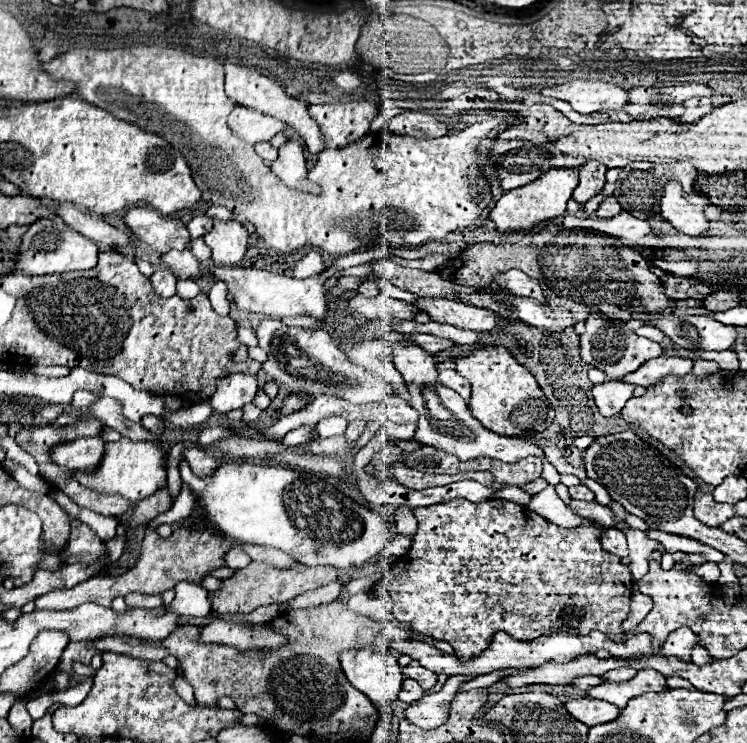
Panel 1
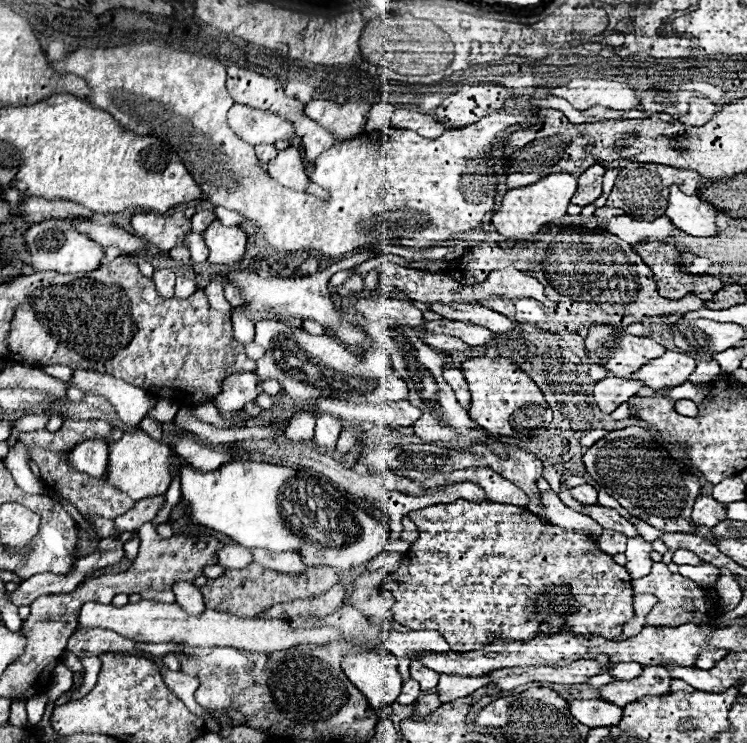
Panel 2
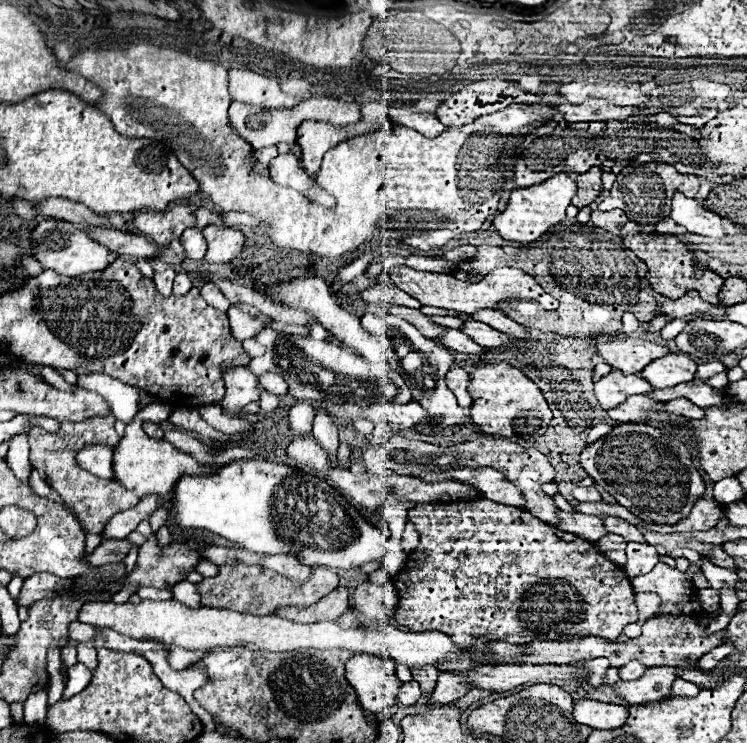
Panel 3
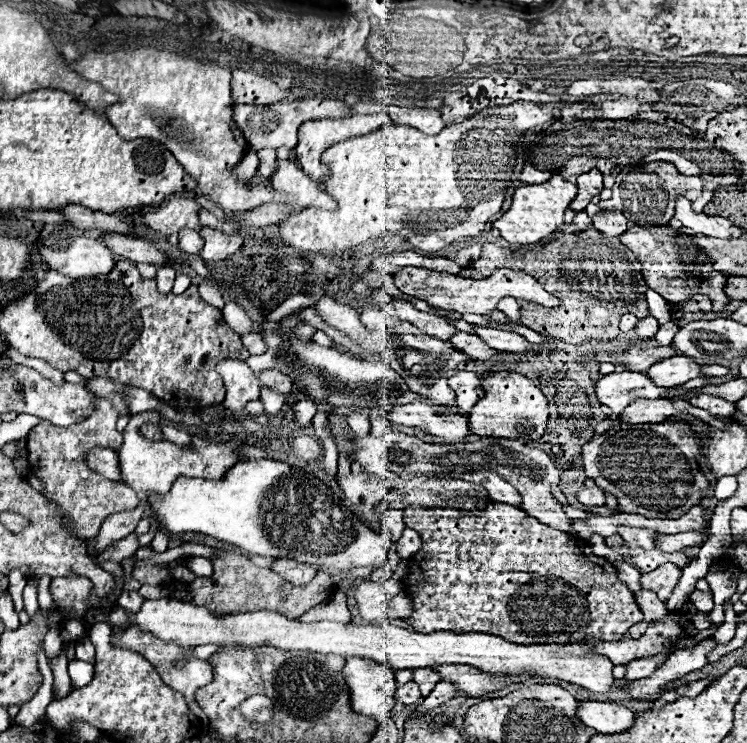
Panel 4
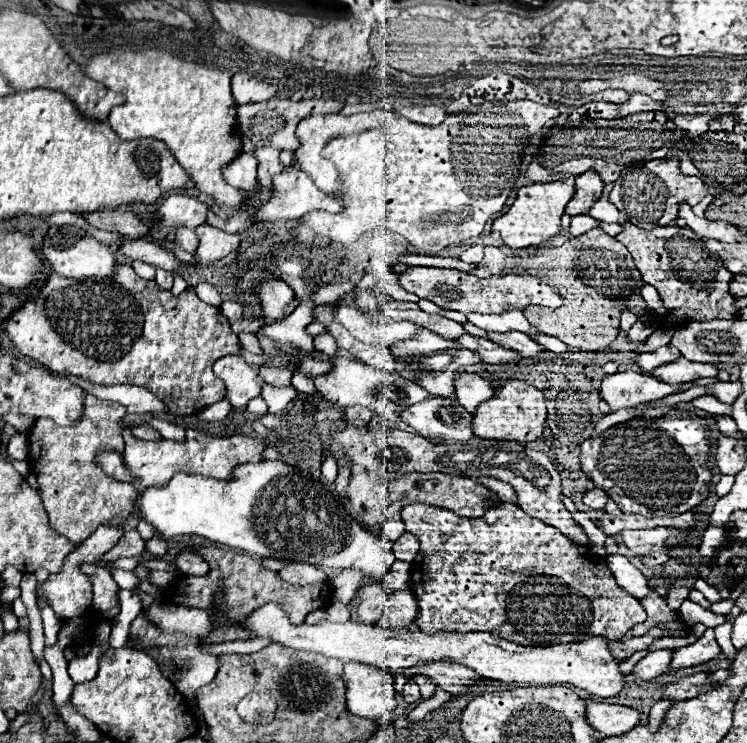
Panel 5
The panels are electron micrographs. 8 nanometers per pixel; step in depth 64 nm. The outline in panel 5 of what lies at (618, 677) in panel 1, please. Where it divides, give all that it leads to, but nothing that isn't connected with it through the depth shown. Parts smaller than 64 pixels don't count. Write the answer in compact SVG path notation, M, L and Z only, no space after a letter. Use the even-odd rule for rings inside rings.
M656 650L646 654L632 670L632 674L640 680L652 680L658 676L658 672L664 672L670 664L672 658L672 650Z

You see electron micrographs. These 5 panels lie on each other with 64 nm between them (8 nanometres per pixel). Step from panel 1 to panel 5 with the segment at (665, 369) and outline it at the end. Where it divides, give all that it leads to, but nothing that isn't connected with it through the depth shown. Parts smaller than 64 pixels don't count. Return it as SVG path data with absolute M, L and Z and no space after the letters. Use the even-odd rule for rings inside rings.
M680 358L680 360L674 360L672 364L662 364L662 366L654 368L652 376L666 384L682 384L682 382L716 376L716 366L714 364L698 364L698 362Z

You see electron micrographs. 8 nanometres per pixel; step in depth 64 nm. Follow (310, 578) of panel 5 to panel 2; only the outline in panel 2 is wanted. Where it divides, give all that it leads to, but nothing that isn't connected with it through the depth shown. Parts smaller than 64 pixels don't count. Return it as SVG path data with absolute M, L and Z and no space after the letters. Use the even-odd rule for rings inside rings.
M254 548L250 550L252 556L254 556L254 562L262 564L264 568L270 568L270 570L276 570L276 572L284 572L284 574L292 574L292 576L298 576L306 570L306 566L302 564L300 556L298 554L284 554L284 552L266 552L262 548Z

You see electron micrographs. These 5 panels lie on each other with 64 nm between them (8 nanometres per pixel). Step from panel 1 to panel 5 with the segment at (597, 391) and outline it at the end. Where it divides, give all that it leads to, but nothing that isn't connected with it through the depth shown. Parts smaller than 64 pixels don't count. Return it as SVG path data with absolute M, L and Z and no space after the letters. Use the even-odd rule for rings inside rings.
M624 370L608 374L600 384L600 398L608 402L612 412L632 408L640 402L654 402L670 394L670 386L654 380L650 374Z

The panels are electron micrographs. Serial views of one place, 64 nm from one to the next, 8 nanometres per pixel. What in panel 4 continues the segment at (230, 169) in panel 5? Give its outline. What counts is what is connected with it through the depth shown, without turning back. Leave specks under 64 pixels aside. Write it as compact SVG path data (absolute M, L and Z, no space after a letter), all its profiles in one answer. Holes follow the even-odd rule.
M248 152L248 154L246 154L246 158L242 160L242 164L238 164L238 166L236 166L236 176L238 176L240 180L250 180L250 178L254 178L256 168L258 168L256 152Z

